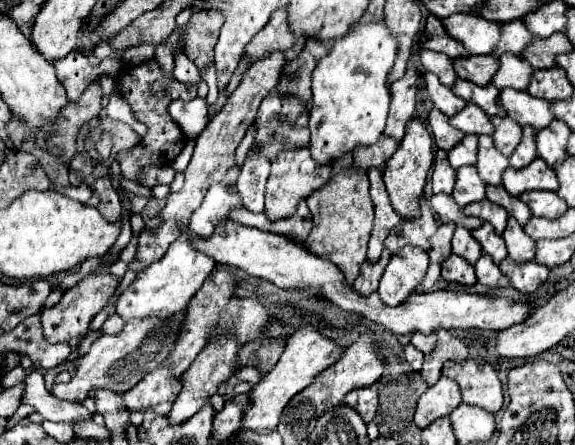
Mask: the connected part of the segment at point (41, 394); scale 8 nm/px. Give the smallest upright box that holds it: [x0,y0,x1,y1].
[21,372,91,422]

